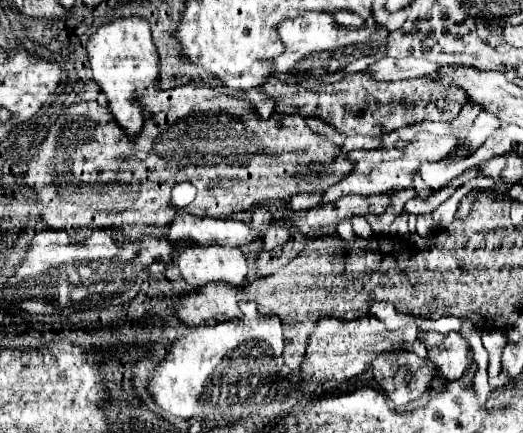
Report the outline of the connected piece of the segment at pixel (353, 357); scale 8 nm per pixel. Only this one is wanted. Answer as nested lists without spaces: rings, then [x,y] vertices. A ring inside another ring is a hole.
[[[324,317],[322,325],[308,339],[300,372],[310,372],[310,375],[315,375],[315,381],[325,381],[323,375],[332,375],[330,378],[339,378],[337,375],[342,375],[342,378],[357,378],[360,373],[366,371],[372,359],[376,359],[380,353],[392,353],[403,348],[407,343],[403,335],[402,330],[389,331],[384,327],[384,323],[380,323],[374,317],[356,319],[352,325],[332,321],[332,317]],[[380,337],[385,339],[383,342],[389,342],[389,346],[381,352],[380,345],[378,345]]]

